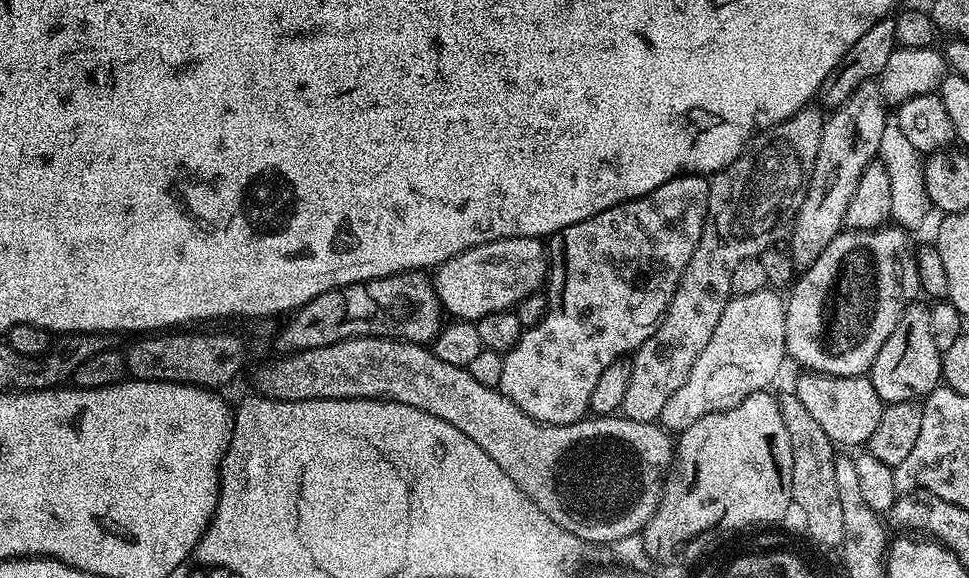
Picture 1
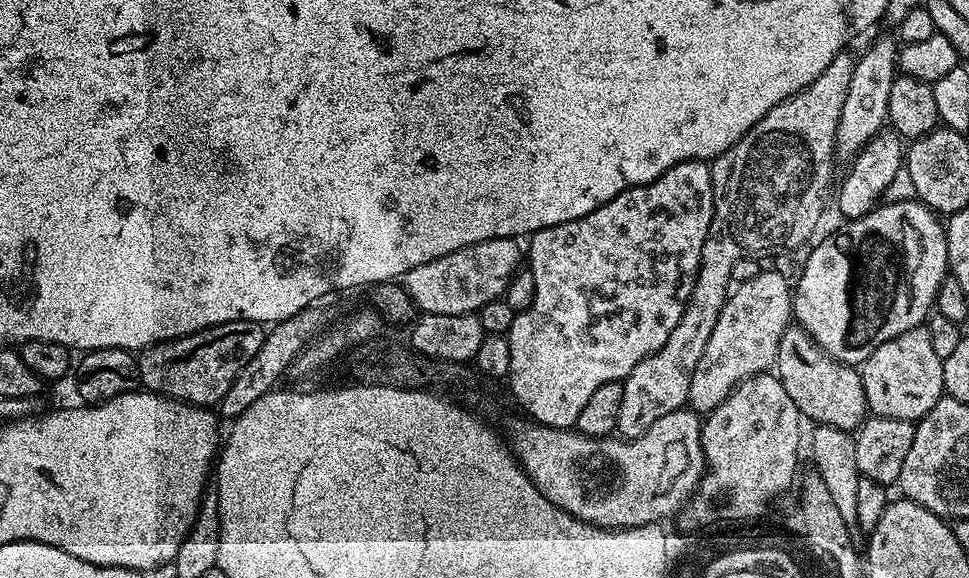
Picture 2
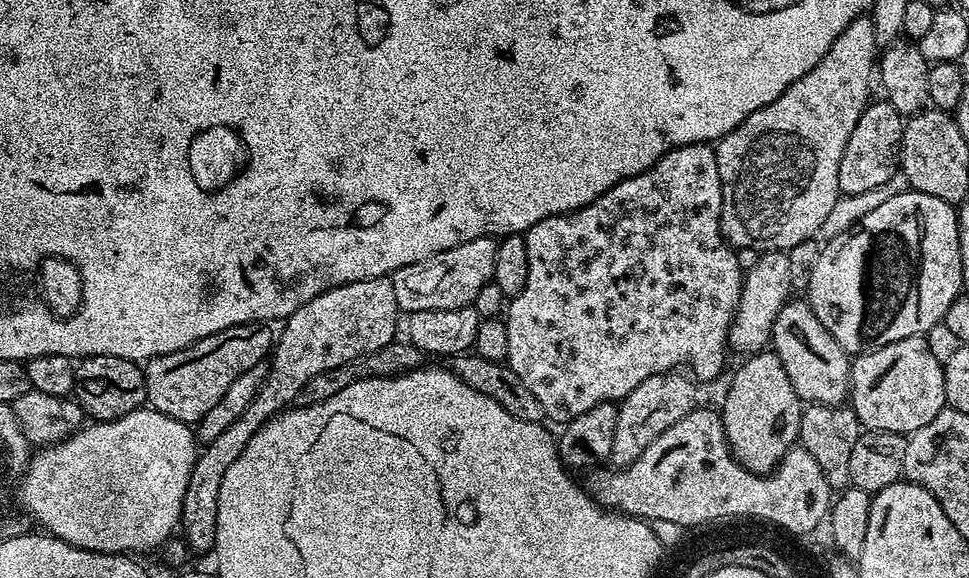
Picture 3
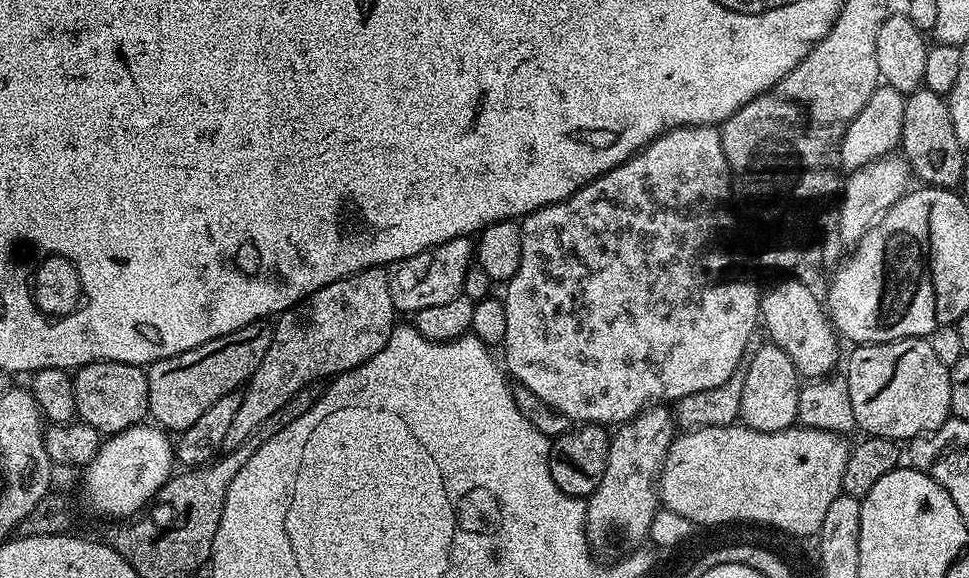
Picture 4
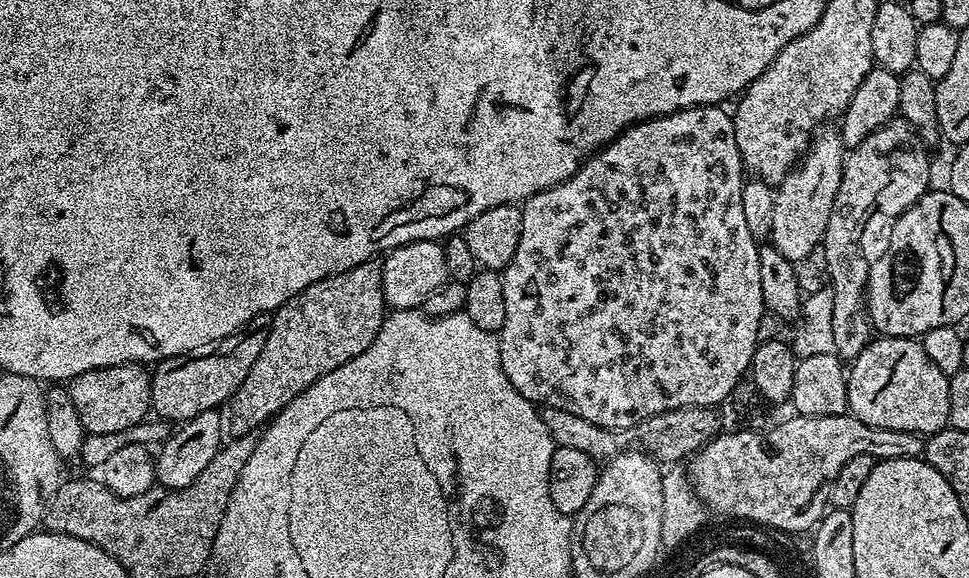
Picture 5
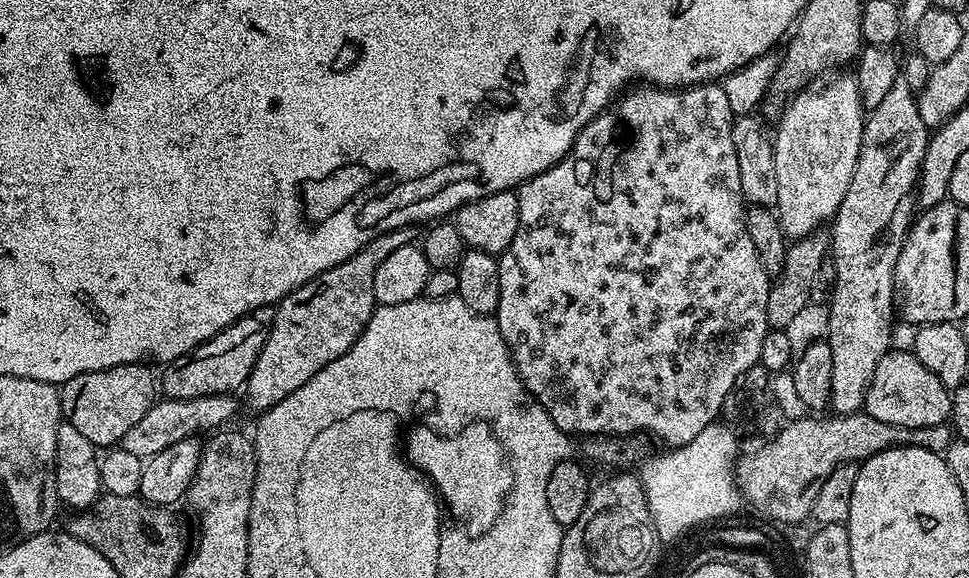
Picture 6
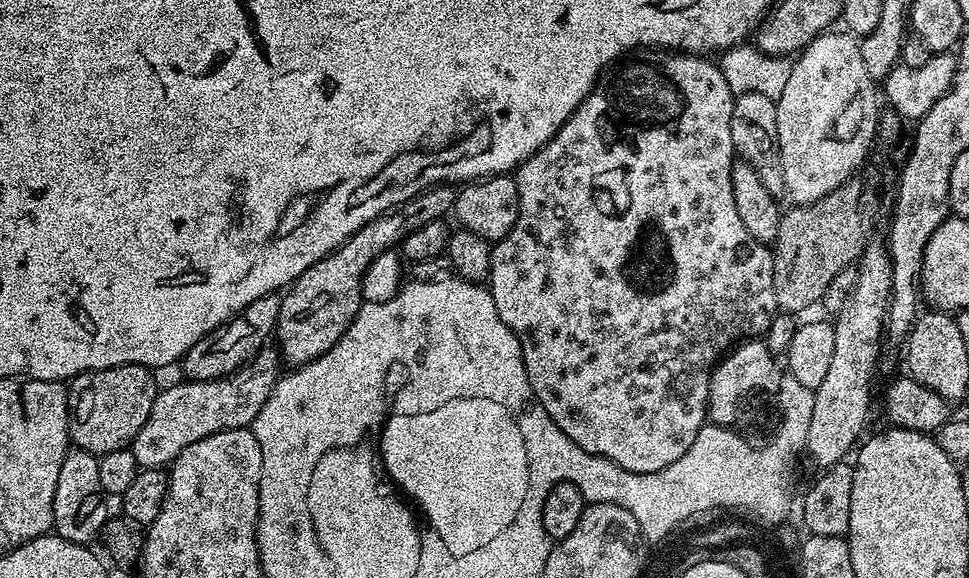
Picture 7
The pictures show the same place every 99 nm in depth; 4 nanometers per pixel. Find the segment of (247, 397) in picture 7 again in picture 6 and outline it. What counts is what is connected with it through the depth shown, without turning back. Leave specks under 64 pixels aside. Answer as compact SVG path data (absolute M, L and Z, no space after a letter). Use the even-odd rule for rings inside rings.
M235 395L226 396L203 396L202 398L190 398L189 400L157 399L142 414L142 419L130 426L126 434L122 434L118 447L130 454L141 458L147 458L158 454L158 450L166 450L166 446L174 446L174 442L182 442L182 438L200 436L204 432L211 433L219 429L236 412ZM220 424L220 425L219 425ZM212 428L212 429L211 429Z

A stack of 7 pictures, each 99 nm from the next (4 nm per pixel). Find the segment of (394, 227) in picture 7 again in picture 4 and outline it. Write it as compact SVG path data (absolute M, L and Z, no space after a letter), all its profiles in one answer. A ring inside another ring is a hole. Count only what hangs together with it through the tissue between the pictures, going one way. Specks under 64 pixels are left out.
M384 266L365 268L338 282L330 282L281 312L272 324L266 358L258 362L258 370L254 370L242 389L240 405L228 427L223 451L232 452L242 446L261 422L281 409L298 390L335 378L374 358L374 354L386 346L396 319L398 313L388 289L388 268Z

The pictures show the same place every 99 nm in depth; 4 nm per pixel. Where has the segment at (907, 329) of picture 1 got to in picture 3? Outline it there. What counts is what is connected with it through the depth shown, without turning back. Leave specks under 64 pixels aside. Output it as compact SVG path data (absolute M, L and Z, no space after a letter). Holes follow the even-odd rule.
M924 336L902 338L870 352L861 352L851 365L850 406L860 419L861 429L911 434L922 430L926 422L938 418L946 406L944 365L930 354L930 346Z

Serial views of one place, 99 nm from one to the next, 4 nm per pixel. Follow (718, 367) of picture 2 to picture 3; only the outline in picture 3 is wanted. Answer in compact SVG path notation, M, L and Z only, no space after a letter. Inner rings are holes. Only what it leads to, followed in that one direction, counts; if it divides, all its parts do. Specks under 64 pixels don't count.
M784 250L761 251L758 262L745 271L738 310L728 331L728 346L733 353L755 354L769 347L774 318L778 318L782 306L793 295L792 264L788 261L788 256L789 253Z

